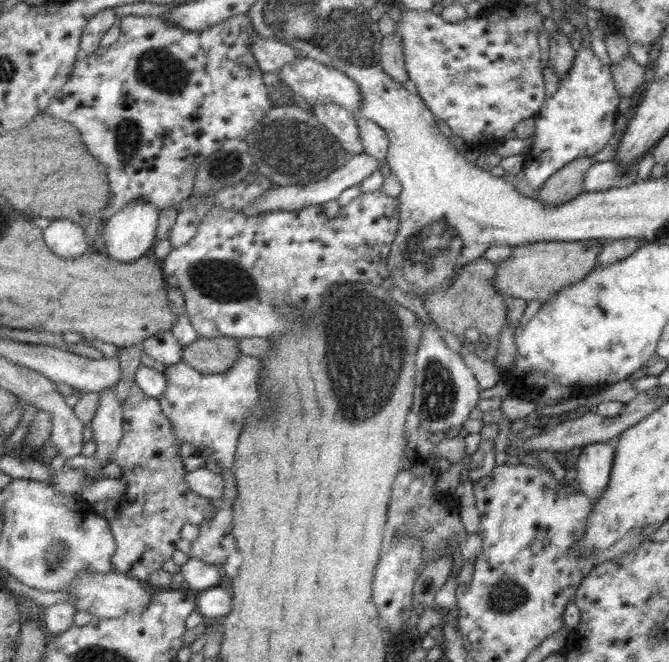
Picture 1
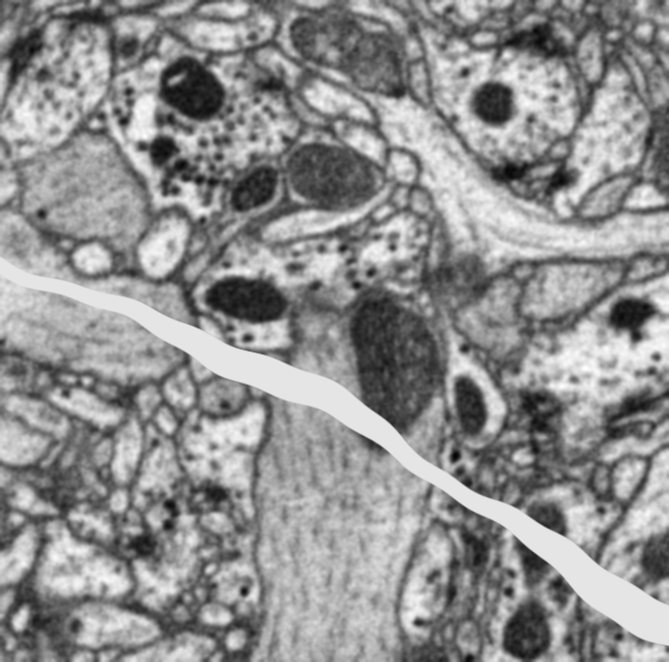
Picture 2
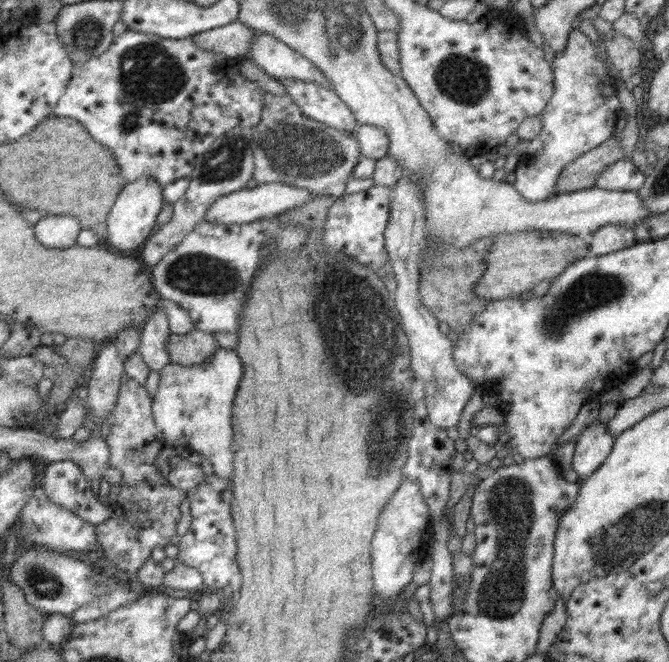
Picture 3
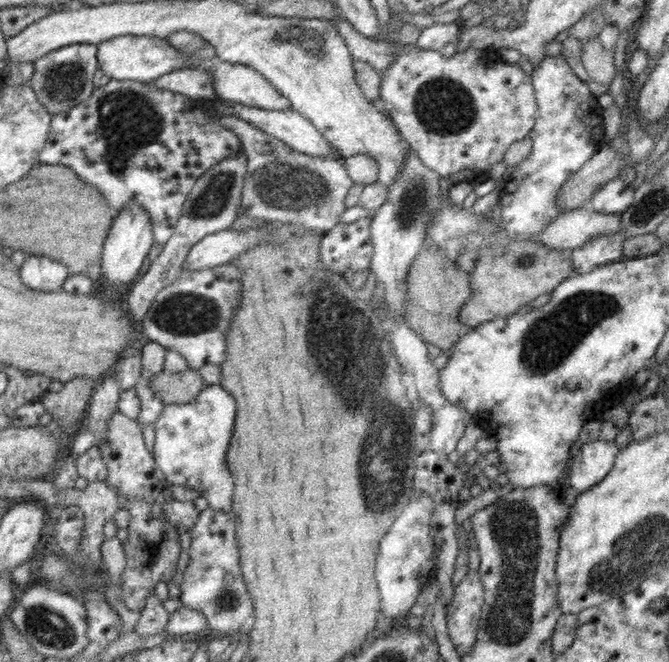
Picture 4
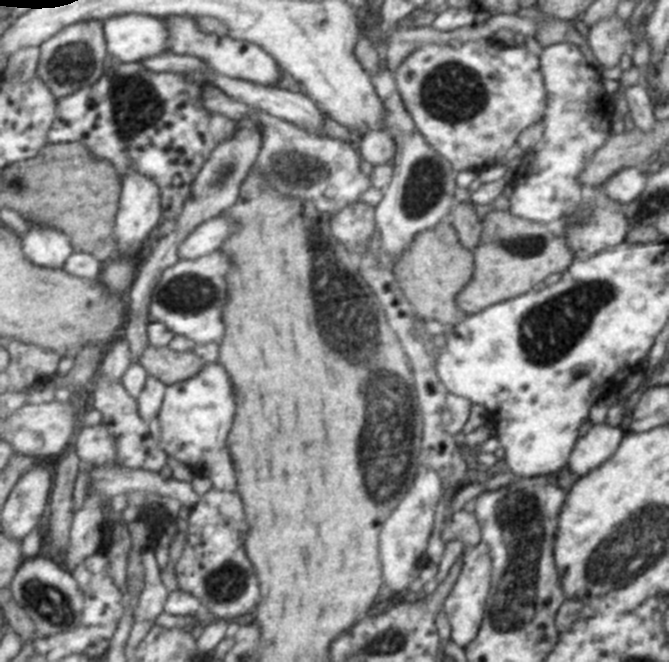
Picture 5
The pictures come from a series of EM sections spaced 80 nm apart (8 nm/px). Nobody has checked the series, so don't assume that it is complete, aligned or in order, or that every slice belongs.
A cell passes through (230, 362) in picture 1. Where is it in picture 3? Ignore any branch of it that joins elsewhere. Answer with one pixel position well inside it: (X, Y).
(193, 348)

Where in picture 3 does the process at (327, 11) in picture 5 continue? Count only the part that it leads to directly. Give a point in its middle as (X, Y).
(323, 22)

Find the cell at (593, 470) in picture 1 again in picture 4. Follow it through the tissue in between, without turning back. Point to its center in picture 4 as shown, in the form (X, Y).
(596, 458)

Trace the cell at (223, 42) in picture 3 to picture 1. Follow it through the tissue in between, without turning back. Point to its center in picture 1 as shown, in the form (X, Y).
(269, 56)

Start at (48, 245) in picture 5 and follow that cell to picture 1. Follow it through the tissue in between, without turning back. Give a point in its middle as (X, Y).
(68, 240)

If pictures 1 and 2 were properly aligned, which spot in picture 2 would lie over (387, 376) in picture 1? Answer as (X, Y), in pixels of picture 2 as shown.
(420, 397)

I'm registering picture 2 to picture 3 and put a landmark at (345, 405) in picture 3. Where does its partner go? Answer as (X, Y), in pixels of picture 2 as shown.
(368, 445)

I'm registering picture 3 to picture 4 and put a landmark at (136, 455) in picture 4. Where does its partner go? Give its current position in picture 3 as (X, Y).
(136, 412)

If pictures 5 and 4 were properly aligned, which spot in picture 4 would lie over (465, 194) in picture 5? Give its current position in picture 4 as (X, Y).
(456, 209)

